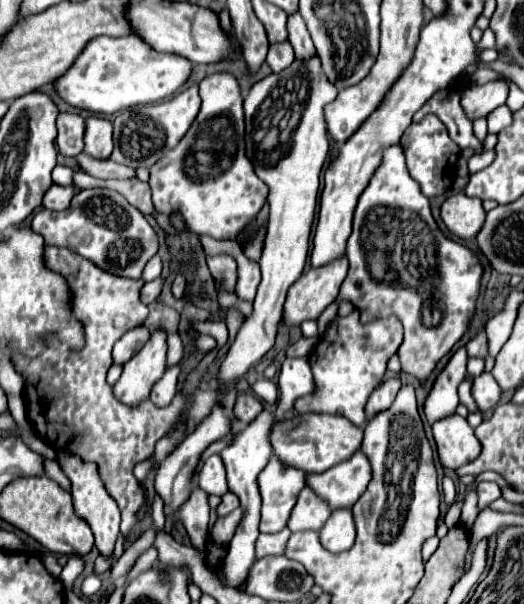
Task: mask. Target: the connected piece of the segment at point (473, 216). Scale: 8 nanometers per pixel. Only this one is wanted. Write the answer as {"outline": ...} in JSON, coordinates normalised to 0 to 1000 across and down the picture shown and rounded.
{"outline":[[[872,320],[861,323],[857,329],[849,329],[849,336],[842,339],[842,363],[853,373],[853,379],[872,389],[876,396],[906,396],[910,386],[918,382],[922,369],[926,369],[926,346],[918,339],[918,333],[910,326],[891,326],[887,320]]]}

